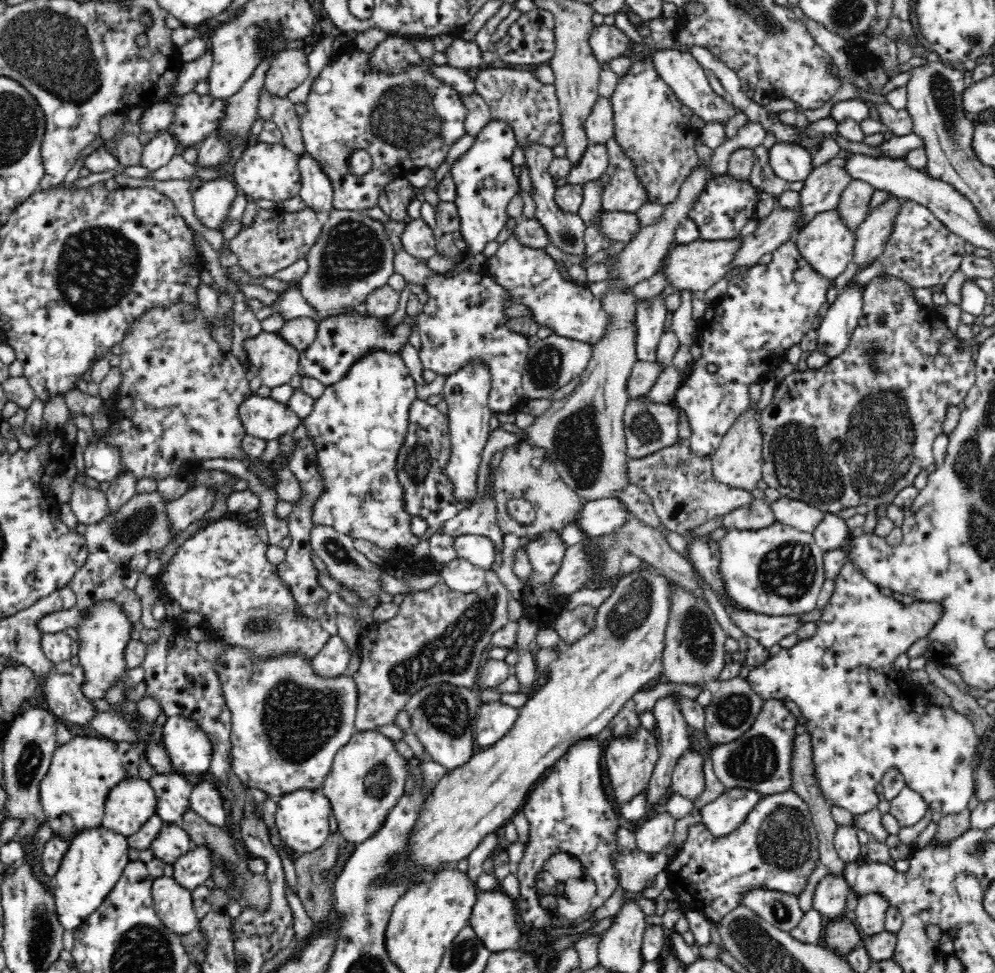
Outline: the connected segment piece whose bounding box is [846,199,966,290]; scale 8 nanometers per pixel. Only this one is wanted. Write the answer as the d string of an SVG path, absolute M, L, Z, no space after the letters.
M900 200L901 206L893 223L892 235L888 238L883 254L872 267L856 272L846 288L862 288L871 279L886 274L904 280L914 290L932 290L937 286L945 286L951 275L961 267L966 256L965 241L953 234L928 208L914 200Z

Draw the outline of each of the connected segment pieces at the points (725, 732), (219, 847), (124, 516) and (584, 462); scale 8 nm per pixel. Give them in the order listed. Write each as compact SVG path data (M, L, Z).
M737 675L730 680L720 681L716 692L712 692L712 699L704 707L706 740L710 744L722 745L732 743L747 732L762 712L764 700L754 692L748 680Z
M190 811L184 814L184 822L180 823L191 838L191 848L208 847L210 849L210 857L212 857L212 870L210 870L210 878L214 881L214 887L222 889L230 896L230 902L240 905L241 910L256 909L258 913L263 913L272 902L271 884L266 875L254 874L249 869L251 856L241 854L237 850L237 842L235 838L224 828L205 822L196 812Z
M157 491L151 494L134 495L115 515L110 515L86 527L84 540L89 555L84 566L76 571L68 584L76 597L75 607L84 615L84 619L96 603L114 601L126 613L130 624L140 621L142 614L140 597L135 589L129 590L122 585L122 578L126 576L128 562L135 554L164 548L170 542L164 506Z
M601 209L594 217L591 228L595 228L603 239L600 252L605 252L603 262L607 269L608 277L604 281L607 284L604 298L600 298L602 309L608 313L607 332L594 344L593 352L586 370L578 378L578 386L562 400L553 402L540 417L534 419L534 424L525 431L527 441L548 451L548 459L554 463L559 478L570 489L586 501L598 500L600 498L614 498L614 491L623 490L629 486L626 474L626 437L624 437L624 408L630 398L627 393L629 378L636 364L635 354L635 316L637 315L637 299L632 289L623 290L620 279L616 277L616 264L620 260L620 253L614 249L614 239L602 231L602 214L606 210Z

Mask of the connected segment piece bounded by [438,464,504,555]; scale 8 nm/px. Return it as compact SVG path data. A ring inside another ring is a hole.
M488 464L487 482L481 496L468 508L464 507L458 511L456 517L445 522L445 525L438 530L444 534L449 534L453 539L463 534L477 534L491 538L500 555L504 550L503 532L497 523L497 502L493 493L496 469L492 469ZM494 471L494 472L491 472ZM491 477L493 481L491 482Z

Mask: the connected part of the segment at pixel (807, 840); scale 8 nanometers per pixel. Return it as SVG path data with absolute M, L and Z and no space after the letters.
M792 789L776 792L762 797L743 824L740 824L738 830L732 834L714 837L703 824L690 826L683 848L665 868L668 874L667 886L672 889L680 903L692 910L701 911L706 917L718 923L723 916L738 906L744 892L756 886L799 895L804 890L812 870L819 866L818 848L820 848L818 832L812 823L810 810L804 799Z

